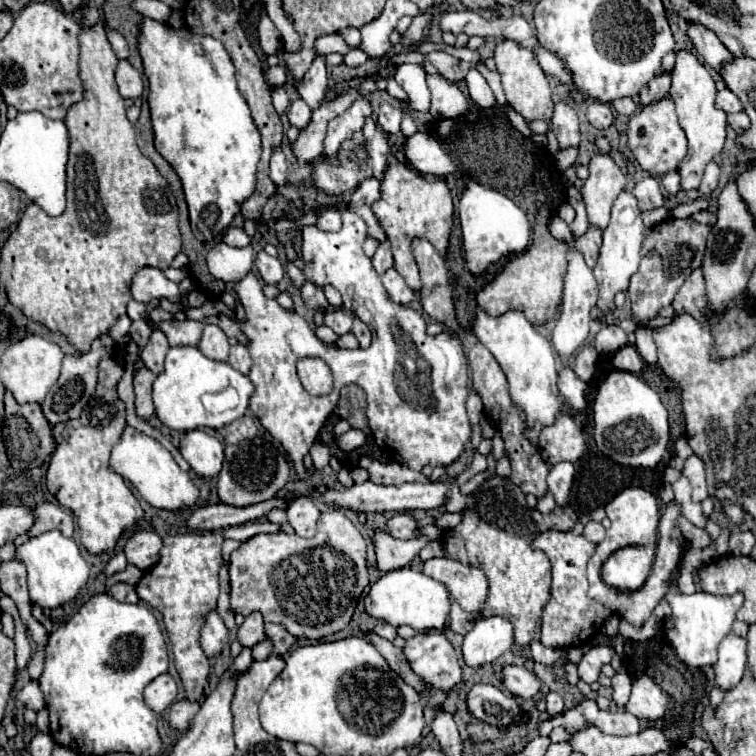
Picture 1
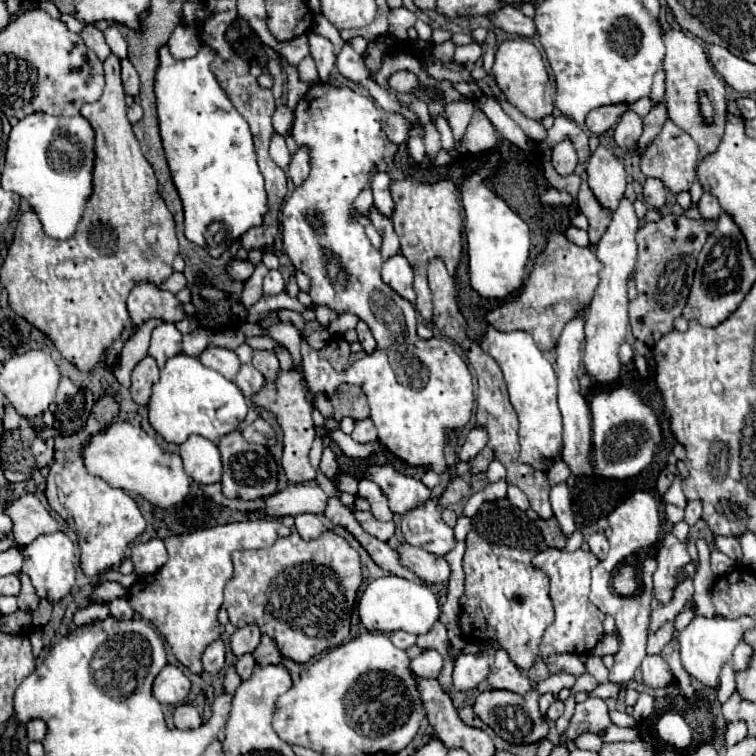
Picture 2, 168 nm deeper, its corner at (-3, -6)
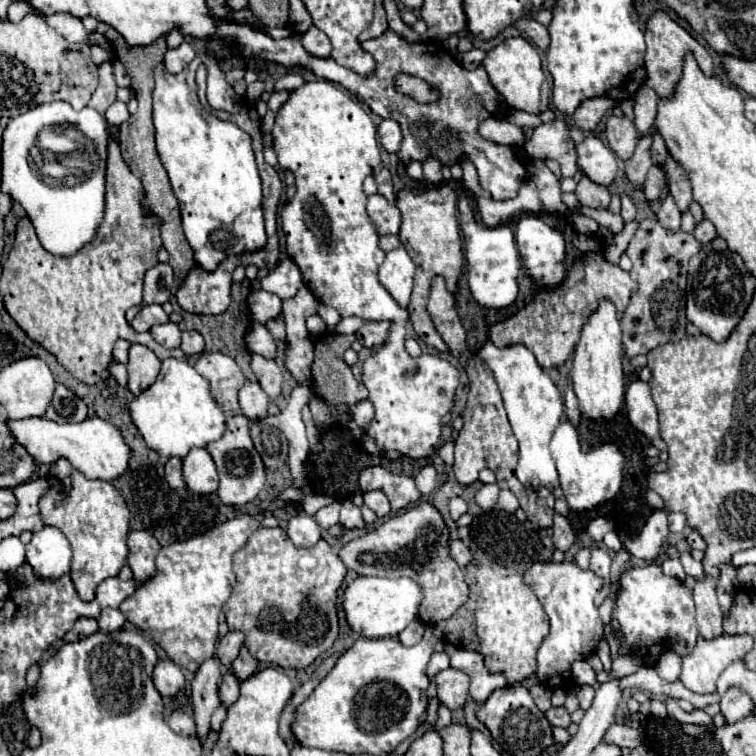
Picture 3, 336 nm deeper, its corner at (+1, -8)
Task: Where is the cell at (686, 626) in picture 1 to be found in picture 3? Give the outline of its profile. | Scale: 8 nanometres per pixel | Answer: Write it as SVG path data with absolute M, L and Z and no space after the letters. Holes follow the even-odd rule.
M722 634L714 640L698 638L694 650L682 658L680 682L696 694L716 692L716 680L722 670L744 658L752 650L752 636L728 636Z

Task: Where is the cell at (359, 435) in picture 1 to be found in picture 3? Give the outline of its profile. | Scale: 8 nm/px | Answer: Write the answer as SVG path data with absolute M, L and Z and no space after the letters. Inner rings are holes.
M362 400L354 406L354 422L360 426L362 432L368 430L368 424L372 418L374 418L374 406L370 400Z

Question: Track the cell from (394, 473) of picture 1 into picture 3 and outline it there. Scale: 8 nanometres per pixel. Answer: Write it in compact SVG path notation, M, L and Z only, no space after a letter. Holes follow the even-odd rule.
M368 466L360 472L358 486L362 492L368 490L380 490L386 494L390 500L390 506L394 512L404 510L416 502L420 502L422 494L418 492L414 478L402 476L402 474L392 474L382 466Z

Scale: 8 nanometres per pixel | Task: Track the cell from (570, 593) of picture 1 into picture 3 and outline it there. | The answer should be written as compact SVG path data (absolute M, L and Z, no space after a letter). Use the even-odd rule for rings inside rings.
M536 562L526 574L524 584L536 594L550 618L550 634L544 638L538 650L538 678L550 690L562 688L570 692L574 688L572 680L572 662L586 660L596 652L598 642L602 640L602 618L598 606L594 604L596 594L606 584L604 578L596 576L592 570L582 570L574 562Z

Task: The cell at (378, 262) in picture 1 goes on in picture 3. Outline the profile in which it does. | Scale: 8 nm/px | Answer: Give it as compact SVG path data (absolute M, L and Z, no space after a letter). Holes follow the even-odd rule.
M372 194L368 198L368 206L366 208L368 208L368 214L370 214L372 222L376 224L378 232L382 236L386 236L386 234L398 234L402 216L400 216L400 210L396 208L396 204L390 204L380 194Z

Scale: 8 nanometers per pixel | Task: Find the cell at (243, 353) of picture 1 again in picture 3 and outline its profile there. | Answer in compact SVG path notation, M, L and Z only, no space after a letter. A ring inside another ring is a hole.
M246 380L246 384L240 390L240 408L250 420L264 420L268 418L268 396L260 388L260 384L254 384Z

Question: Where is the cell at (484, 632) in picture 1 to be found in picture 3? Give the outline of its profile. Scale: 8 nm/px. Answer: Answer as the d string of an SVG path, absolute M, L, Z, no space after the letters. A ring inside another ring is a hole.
M448 668L440 670L440 674L436 674L432 680L438 684L438 700L442 706L452 712L464 706L470 688L470 678L464 672Z

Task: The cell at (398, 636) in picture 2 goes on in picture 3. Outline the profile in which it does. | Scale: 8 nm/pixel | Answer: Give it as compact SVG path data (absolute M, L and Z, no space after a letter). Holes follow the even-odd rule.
M414 620L410 626L406 626L402 632L400 632L400 642L404 644L404 646L414 646L414 644L418 644L420 642L420 638L422 638L422 634L424 634L424 622L422 620Z

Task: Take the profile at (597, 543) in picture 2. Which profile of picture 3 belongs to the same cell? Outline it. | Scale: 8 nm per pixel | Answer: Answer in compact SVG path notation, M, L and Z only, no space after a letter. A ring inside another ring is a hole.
M592 548L592 560L590 560L590 570L596 576L610 578L610 554L602 548Z

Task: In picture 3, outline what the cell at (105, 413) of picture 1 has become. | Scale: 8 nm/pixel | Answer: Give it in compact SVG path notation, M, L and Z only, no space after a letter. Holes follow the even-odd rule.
M64 458L52 466L50 478L64 482L64 490L52 488L44 494L44 498L40 500L40 518L46 526L58 528L68 538L72 548L70 578L80 598L88 602L96 596L96 586L110 576L118 576L118 572L126 564L130 512L124 498L110 482L84 478Z

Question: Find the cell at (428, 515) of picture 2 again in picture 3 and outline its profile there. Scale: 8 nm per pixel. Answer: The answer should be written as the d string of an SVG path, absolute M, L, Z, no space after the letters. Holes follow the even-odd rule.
M452 540L452 544L450 544L450 554L452 554L452 558L458 562L460 568L466 568L466 566L472 562L470 550L468 550L460 540Z

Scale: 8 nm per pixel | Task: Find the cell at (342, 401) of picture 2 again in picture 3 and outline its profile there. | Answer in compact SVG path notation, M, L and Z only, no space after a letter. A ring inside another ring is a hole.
M324 334L314 342L314 362L312 362L312 388L316 396L322 396L330 404L356 404L368 398L368 390L356 382L350 366L344 362L344 352L356 340L354 334Z

